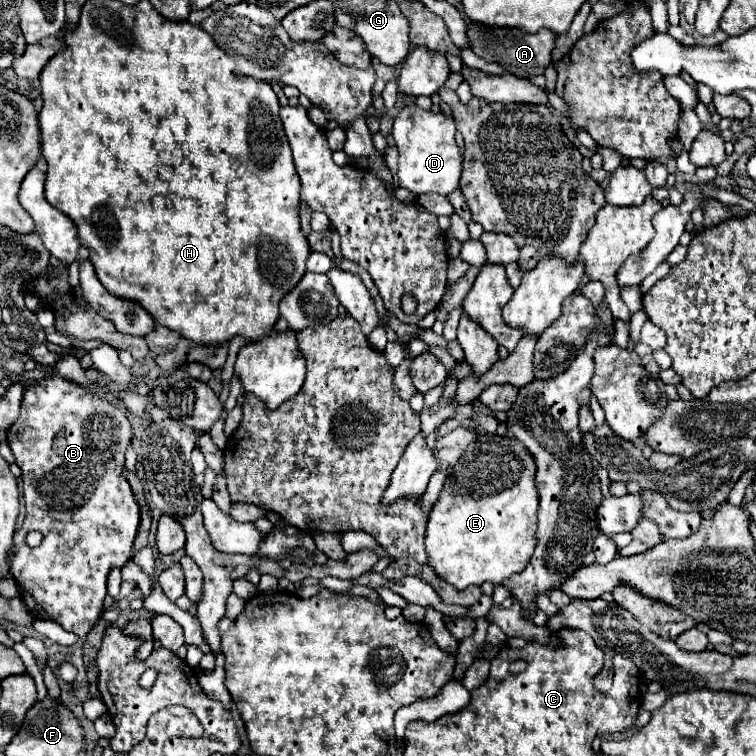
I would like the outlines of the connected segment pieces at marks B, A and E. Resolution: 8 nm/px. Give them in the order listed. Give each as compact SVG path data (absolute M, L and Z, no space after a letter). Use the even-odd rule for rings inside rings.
M52 376L48 380L42 380L38 384L32 384L32 386L26 386L26 392L24 392L24 400L22 400L22 412L18 416L18 420L10 426L8 430L8 444L16 456L16 464L20 466L22 470L22 482L24 482L24 502L26 502L26 518L24 518L24 524L18 532L14 532L14 546L12 546L12 560L10 560L10 572L14 574L16 578L16 584L20 588L20 596L24 600L24 604L28 606L28 610L36 616L36 618L46 618L46 620L54 620L58 622L64 630L68 632L74 632L78 634L80 638L86 638L86 634L90 632L90 628L98 622L98 618L102 616L104 612L104 596L106 596L106 576L110 572L110 568L114 566L124 566L126 560L132 556L132 544L134 544L134 538L136 538L136 532L138 532L138 526L140 526L140 508L138 508L138 502L132 494L132 488L128 484L128 480L124 478L124 454L126 454L126 448L132 444L132 426L126 418L126 414L116 408L112 402L108 402L106 398L94 394L92 390L88 388L82 388L70 380L64 380L60 376ZM30 530L40 530L44 534L44 540L38 548L28 548L24 544L24 536L30 532Z
M470 22L466 36L470 42L470 50L476 56L484 58L486 62L496 62L504 70L520 78L532 78L532 76L544 74L544 70L552 64L552 50L556 44L556 34L552 34L548 28L536 34L530 34L520 28L492 28L492 26L484 28L484 24Z
M482 434L476 442L468 444L456 466L450 470L450 476L446 478L444 488L430 512L424 540L430 566L440 574L440 578L454 584L458 590L472 584L482 586L484 582L502 584L514 572L522 572L526 568L536 548L538 504L536 462L530 450L512 436Z

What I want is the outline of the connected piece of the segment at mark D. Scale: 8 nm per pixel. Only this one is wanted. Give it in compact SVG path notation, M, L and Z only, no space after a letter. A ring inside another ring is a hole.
M404 106L394 120L392 136L398 148L398 180L412 194L436 192L448 196L458 188L462 174L462 152L454 140L456 122L444 112L424 112L418 106Z

